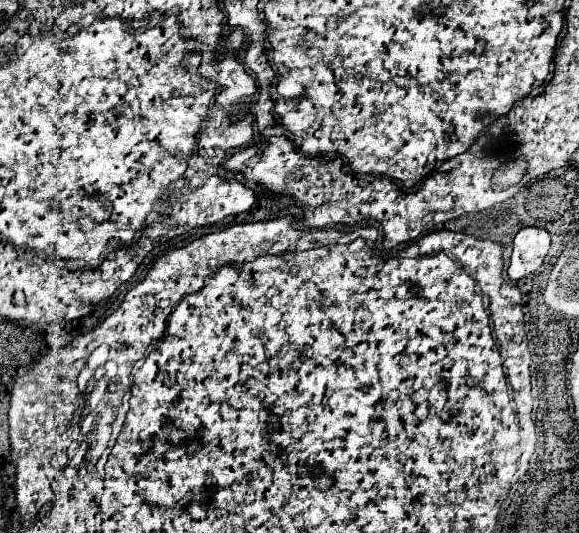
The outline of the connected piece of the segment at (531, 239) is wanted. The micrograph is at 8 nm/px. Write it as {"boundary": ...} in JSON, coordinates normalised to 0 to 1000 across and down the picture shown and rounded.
{"boundary":[[[903,428],[886,450],[879,522],[886,529],[924,510],[948,469],[948,435],[941,428]]]}

